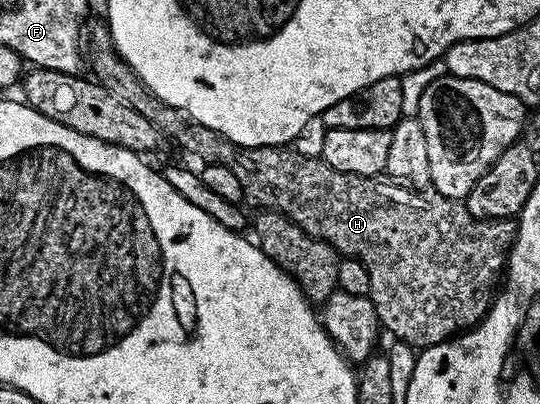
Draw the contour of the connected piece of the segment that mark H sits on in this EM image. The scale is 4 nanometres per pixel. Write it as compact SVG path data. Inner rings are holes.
M105 27L96 29L94 36L89 36L84 40L84 64L88 72L90 68L89 75L100 86L104 86L108 94L115 96L119 102L124 102L124 106L136 110L136 114L148 118L148 122L152 122L152 126L156 126L156 130L167 141L175 140L184 151L191 152L196 159L202 160L203 165L228 166L228 170L236 174L240 186L244 186L246 200L254 203L255 209L284 214L289 220L296 222L300 230L312 234L312 238L331 244L339 257L364 262L364 270L368 270L370 283L369 298L374 304L379 325L385 331L387 328L394 335L395 341L409 344L418 350L431 348L433 344L444 344L447 340L473 329L475 324L482 321L482 317L494 303L496 289L503 279L504 269L510 258L510 247L518 233L517 219L481 220L466 209L462 200L412 192L386 178L344 174L328 166L328 162L319 157L300 154L292 146L265 144L241 148L216 130L204 126L204 122L196 122L192 114L176 106L168 106L168 102L156 98L156 94L148 91L144 82L128 66L128 62L115 50Z

